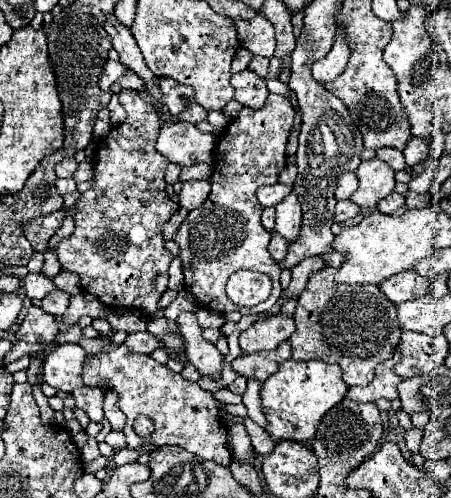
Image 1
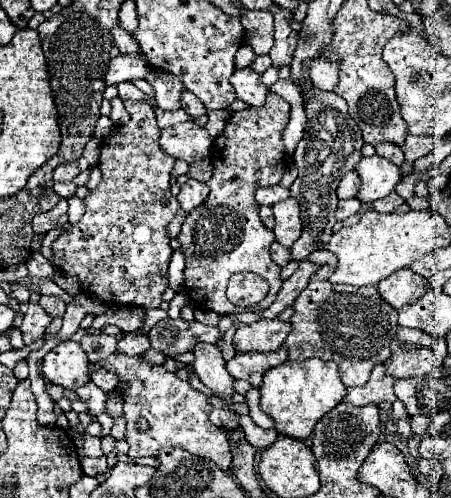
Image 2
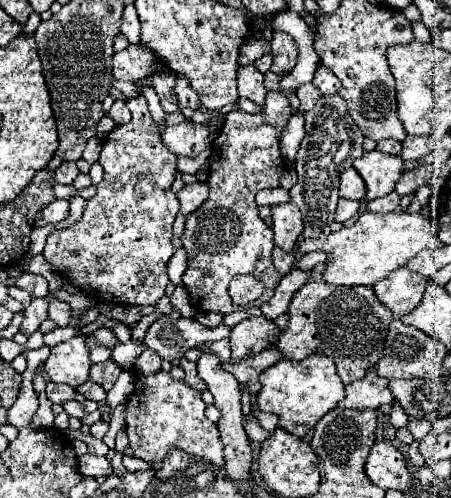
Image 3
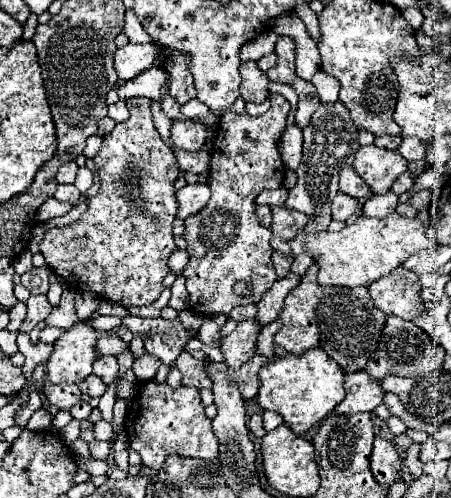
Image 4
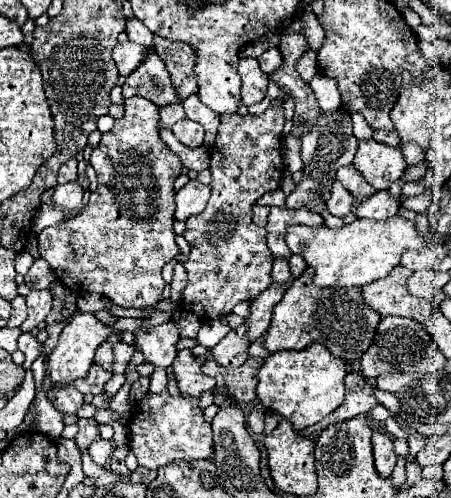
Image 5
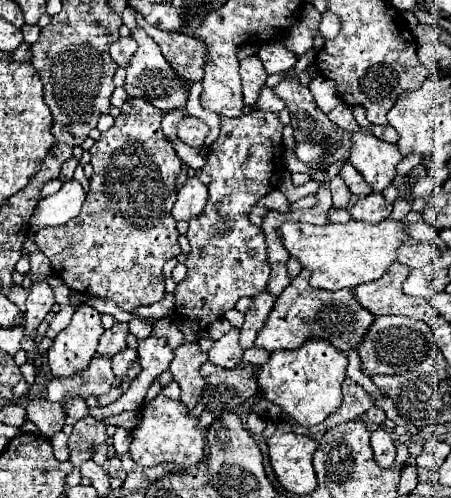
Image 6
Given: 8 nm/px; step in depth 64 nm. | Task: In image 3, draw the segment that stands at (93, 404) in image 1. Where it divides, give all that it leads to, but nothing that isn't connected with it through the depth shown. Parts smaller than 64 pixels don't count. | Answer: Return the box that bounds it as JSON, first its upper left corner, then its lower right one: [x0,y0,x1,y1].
[77,380,106,403]

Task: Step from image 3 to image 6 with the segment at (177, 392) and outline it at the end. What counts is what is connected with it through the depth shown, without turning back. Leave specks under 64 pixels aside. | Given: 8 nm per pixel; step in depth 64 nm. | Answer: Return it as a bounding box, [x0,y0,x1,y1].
[130,396,206,466]

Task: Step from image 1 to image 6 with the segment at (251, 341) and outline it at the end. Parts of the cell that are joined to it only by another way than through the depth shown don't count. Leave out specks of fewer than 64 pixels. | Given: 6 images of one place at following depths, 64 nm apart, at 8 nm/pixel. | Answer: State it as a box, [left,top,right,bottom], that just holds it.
[208,328,244,368]

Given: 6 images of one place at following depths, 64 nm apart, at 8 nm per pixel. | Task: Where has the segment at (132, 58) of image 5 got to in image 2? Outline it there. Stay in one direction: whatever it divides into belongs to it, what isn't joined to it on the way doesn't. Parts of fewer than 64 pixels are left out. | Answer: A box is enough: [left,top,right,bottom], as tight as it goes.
[106,52,152,86]

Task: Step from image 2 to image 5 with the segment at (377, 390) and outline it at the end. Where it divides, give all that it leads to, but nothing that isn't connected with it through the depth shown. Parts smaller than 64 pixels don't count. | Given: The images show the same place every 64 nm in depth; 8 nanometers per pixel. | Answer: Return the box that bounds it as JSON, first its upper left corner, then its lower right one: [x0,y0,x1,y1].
[302,374,378,436]

